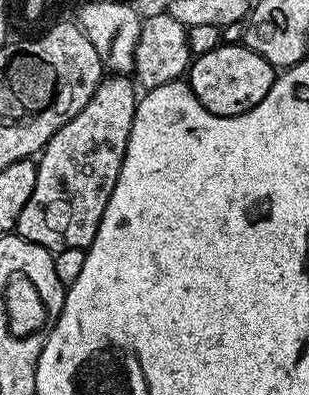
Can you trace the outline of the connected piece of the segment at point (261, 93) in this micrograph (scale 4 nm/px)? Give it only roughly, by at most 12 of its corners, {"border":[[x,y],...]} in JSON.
{"border":[[243,44],[215,46],[186,81],[218,116],[254,108],[277,71]]}

